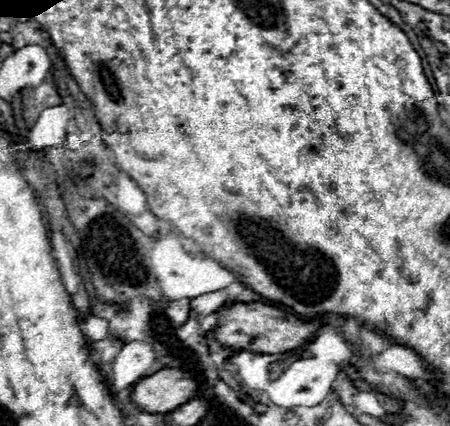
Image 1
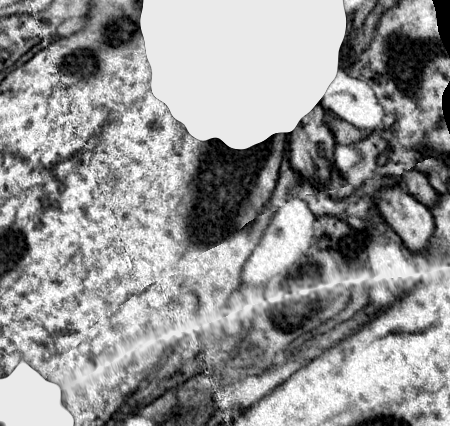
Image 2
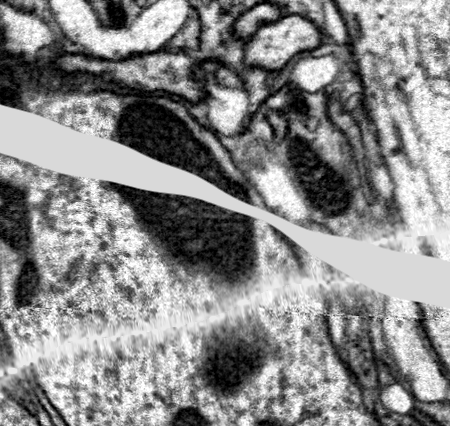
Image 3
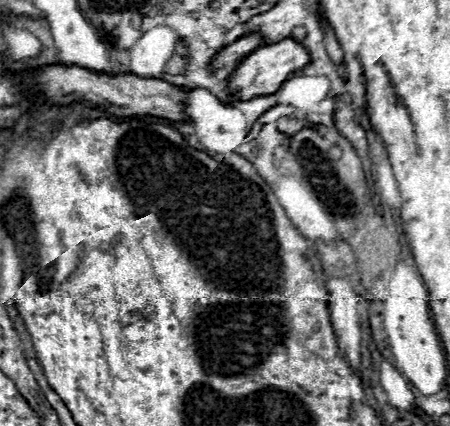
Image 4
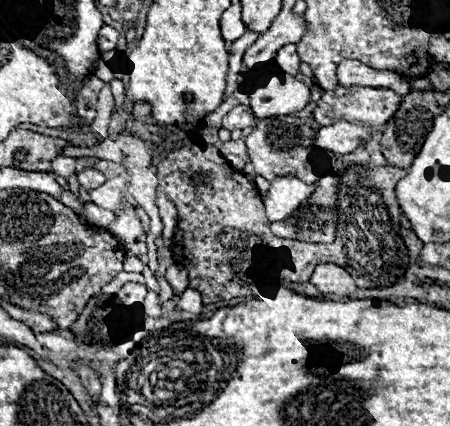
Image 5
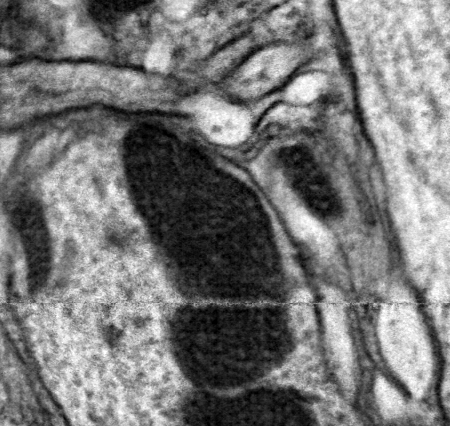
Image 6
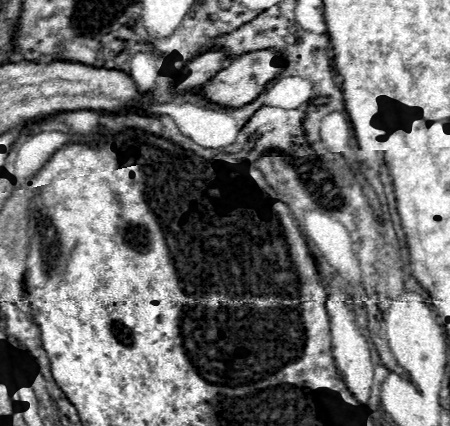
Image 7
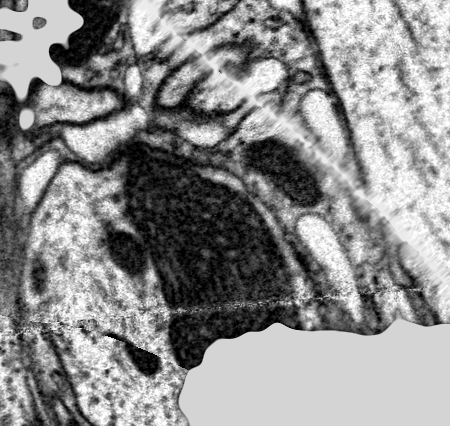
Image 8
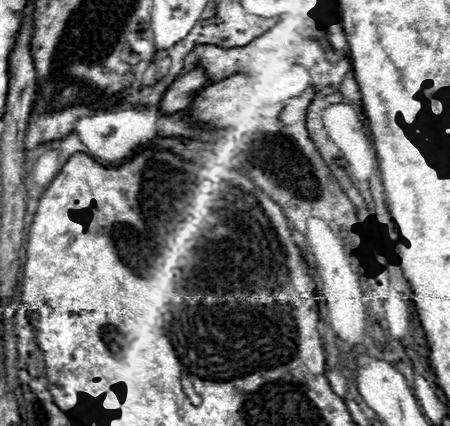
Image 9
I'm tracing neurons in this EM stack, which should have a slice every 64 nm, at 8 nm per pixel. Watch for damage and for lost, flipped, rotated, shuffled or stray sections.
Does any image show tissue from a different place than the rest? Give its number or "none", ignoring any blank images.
5

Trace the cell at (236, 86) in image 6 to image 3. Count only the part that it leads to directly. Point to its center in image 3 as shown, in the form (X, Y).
(273, 46)

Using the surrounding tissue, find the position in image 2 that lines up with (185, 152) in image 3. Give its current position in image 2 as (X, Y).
(244, 169)

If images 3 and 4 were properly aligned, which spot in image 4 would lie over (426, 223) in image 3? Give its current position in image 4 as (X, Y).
(434, 236)

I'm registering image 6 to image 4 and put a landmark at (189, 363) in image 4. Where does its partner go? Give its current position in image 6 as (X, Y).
(181, 368)

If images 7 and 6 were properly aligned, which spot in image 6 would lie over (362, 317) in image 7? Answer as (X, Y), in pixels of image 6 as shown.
(350, 319)

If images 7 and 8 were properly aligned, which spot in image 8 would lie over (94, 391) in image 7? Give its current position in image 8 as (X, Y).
(116, 415)

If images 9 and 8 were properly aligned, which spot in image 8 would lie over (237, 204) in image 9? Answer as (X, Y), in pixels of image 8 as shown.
(230, 213)

